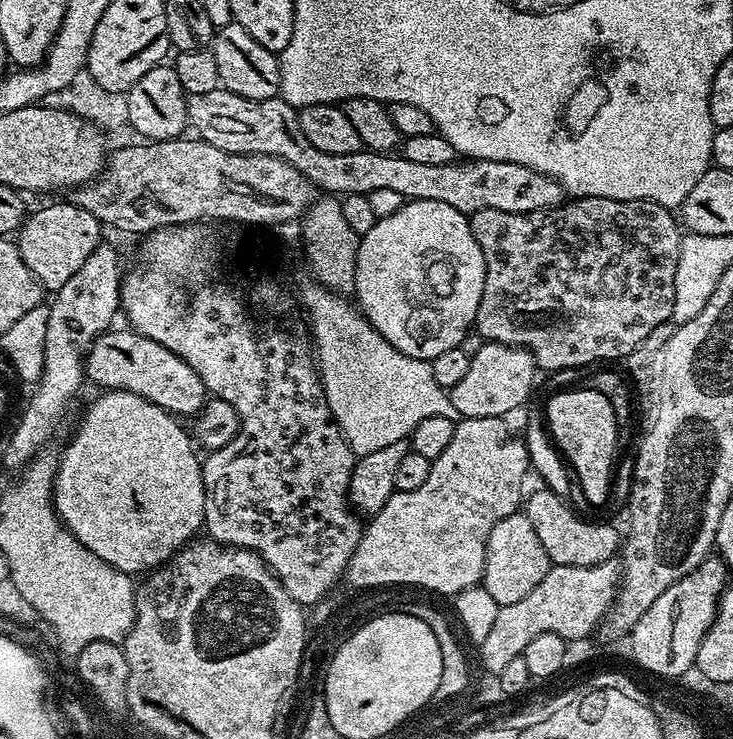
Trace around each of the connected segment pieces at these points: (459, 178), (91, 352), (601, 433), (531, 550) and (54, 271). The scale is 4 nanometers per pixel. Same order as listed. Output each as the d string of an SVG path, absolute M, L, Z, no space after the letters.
M223 86L210 90L210 94L188 96L188 123L191 131L199 139L218 146L218 150L226 150L234 154L266 154L274 158L282 158L294 166L311 182L316 189L324 194L335 194L343 198L350 194L367 196L374 190L395 190L402 194L405 201L429 200L430 202L446 202L446 206L454 206L454 210L471 214L478 210L506 210L507 212L533 212L557 208L565 203L566 193L557 180L546 174L538 174L538 170L530 170L530 166L518 166L514 162L498 162L497 160L470 160L453 162L442 166L429 166L410 162L403 154L373 152L361 150L354 154L326 154L326 150L318 150L318 146L310 146L306 134L302 134L298 112L293 105L279 98L274 100L247 100L238 94L226 91Z
M109 330L103 332L88 346L87 355L84 357L83 363L87 379L89 381L92 379L97 384L97 389L138 394L142 398L154 402L158 407L165 408L177 418L185 418L184 416L192 418L195 417L197 412L204 409L206 389L202 378L198 378L198 374L194 374L194 370L190 370L190 366L181 356L166 350L166 346L154 342L154 338L146 338L142 334L131 330L125 330L125 332Z
M572 386L566 392L556 392L548 400L546 427L550 439L574 473L578 492L588 504L604 504L612 488L612 467L616 464L616 434L618 427L614 406L606 402L598 390L590 386Z
M523 511L510 514L502 518L490 530L490 538L486 542L486 558L484 559L484 579L482 587L494 602L500 606L510 606L510 602L519 602L526 598L542 578L546 578L550 567L550 561L546 550L542 550L542 542L538 533L534 531L534 525Z
M71 202L48 204L45 208L38 209L33 216L31 213L20 226L18 247L22 254L22 262L26 262L30 274L34 274L41 289L57 290L66 285L66 282L81 269L86 258L102 244L100 231L101 222L94 218L94 214L90 214L90 210L82 210Z

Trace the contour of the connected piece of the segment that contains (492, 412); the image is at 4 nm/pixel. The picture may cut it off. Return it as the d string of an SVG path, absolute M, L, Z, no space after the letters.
M481 343L481 348L470 355L470 366L466 375L450 390L456 416L470 418L502 417L506 410L519 404L529 403L532 383L536 380L538 369L536 360L525 348L511 348L505 344Z

